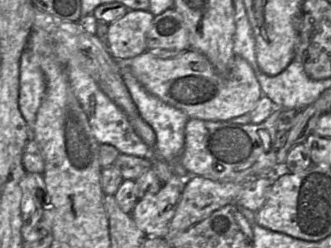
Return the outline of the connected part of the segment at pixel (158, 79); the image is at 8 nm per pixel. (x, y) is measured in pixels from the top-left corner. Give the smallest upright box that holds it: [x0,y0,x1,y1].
[120,48,263,121]

